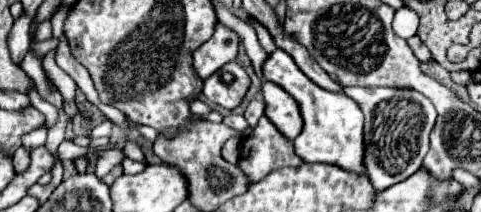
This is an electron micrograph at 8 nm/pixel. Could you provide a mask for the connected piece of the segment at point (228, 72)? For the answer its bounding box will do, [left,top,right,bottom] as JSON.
[202,62,250,110]

